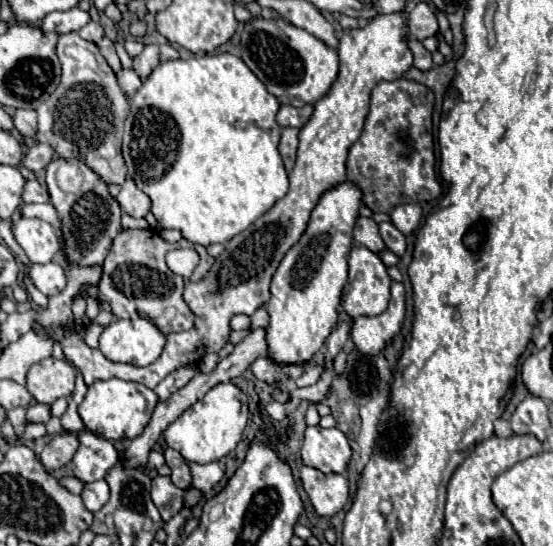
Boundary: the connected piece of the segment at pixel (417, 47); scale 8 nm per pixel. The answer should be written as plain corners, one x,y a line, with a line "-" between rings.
409,38
409,48
411,48
411,52
413,52
413,56
415,56
415,62
413,62
413,66
415,68
419,68
419,70
429,70
431,66
433,66
433,60
431,60
431,52
427,52
425,48
423,48
423,44
417,40
417,38

